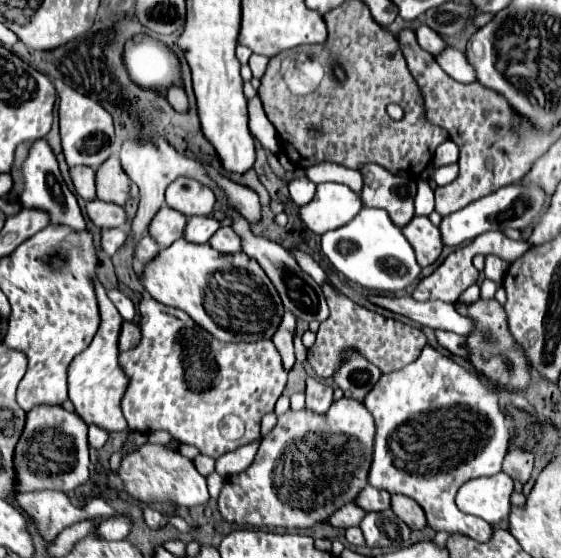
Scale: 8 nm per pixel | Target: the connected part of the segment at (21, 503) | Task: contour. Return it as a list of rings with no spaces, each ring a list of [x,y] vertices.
[[[33,491],[33,493],[21,493],[17,497],[17,507],[21,513],[29,517],[29,521],[37,527],[39,535],[45,541],[53,541],[65,527],[83,521],[83,519],[92,517],[109,517],[114,514],[112,507],[101,498],[92,500],[93,505],[87,505],[84,508],[78,508],[69,501],[67,493],[63,491]]]

